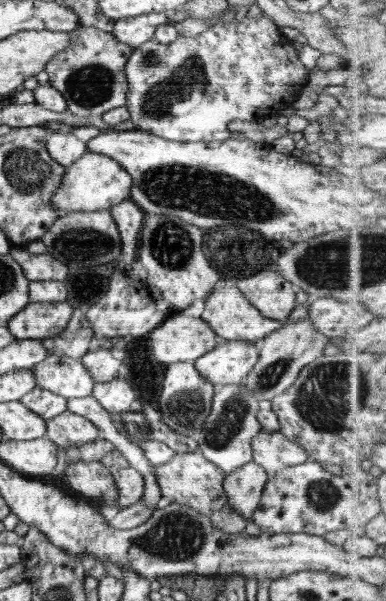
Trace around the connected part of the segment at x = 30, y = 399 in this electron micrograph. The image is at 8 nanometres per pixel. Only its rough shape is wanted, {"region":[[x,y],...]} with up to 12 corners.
{"region":[[38,386],[19,401],[44,421],[68,410],[67,399]]}

